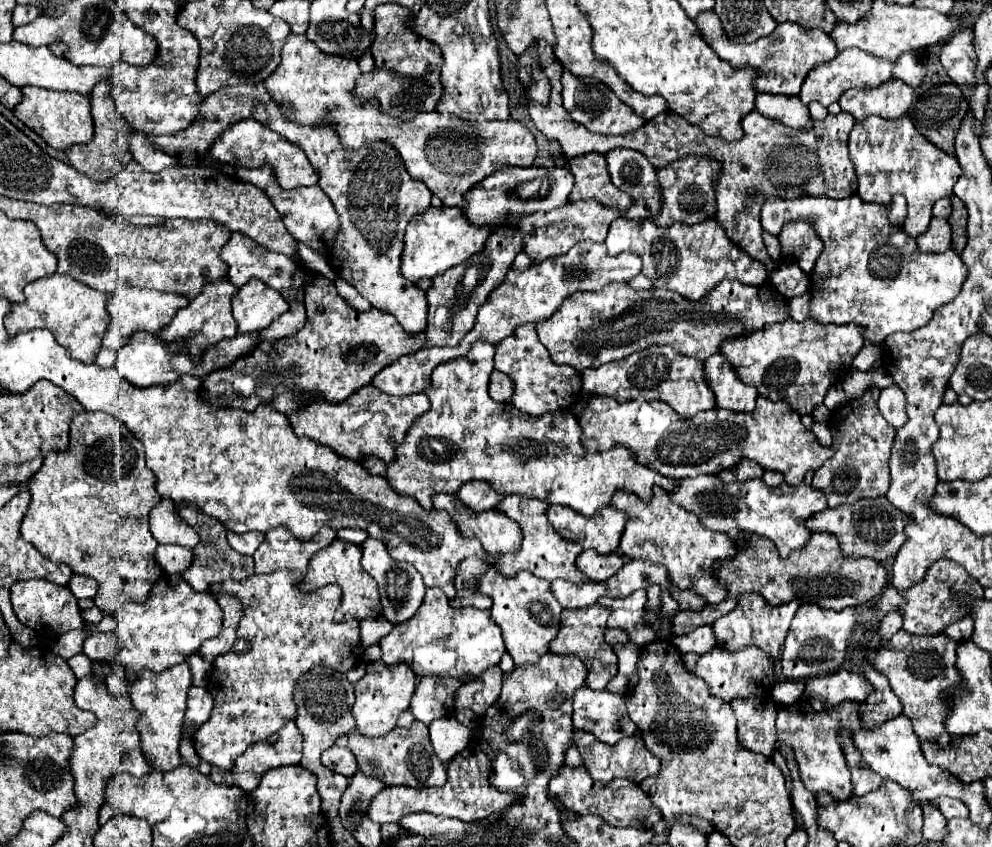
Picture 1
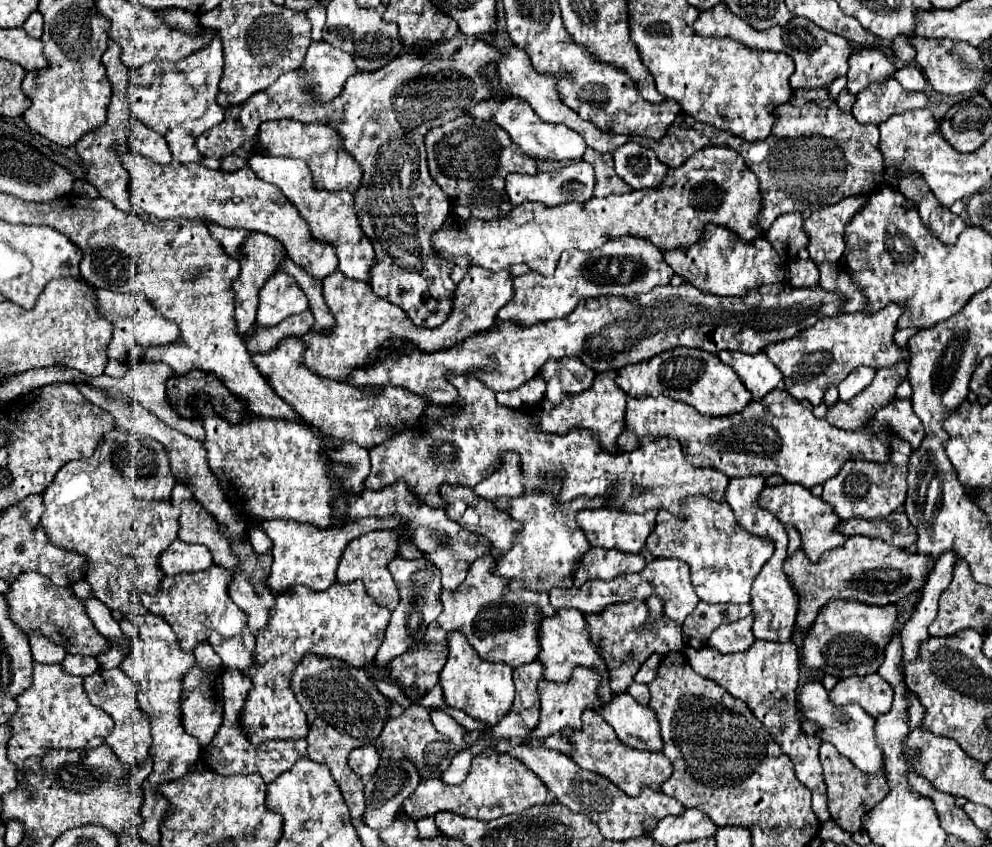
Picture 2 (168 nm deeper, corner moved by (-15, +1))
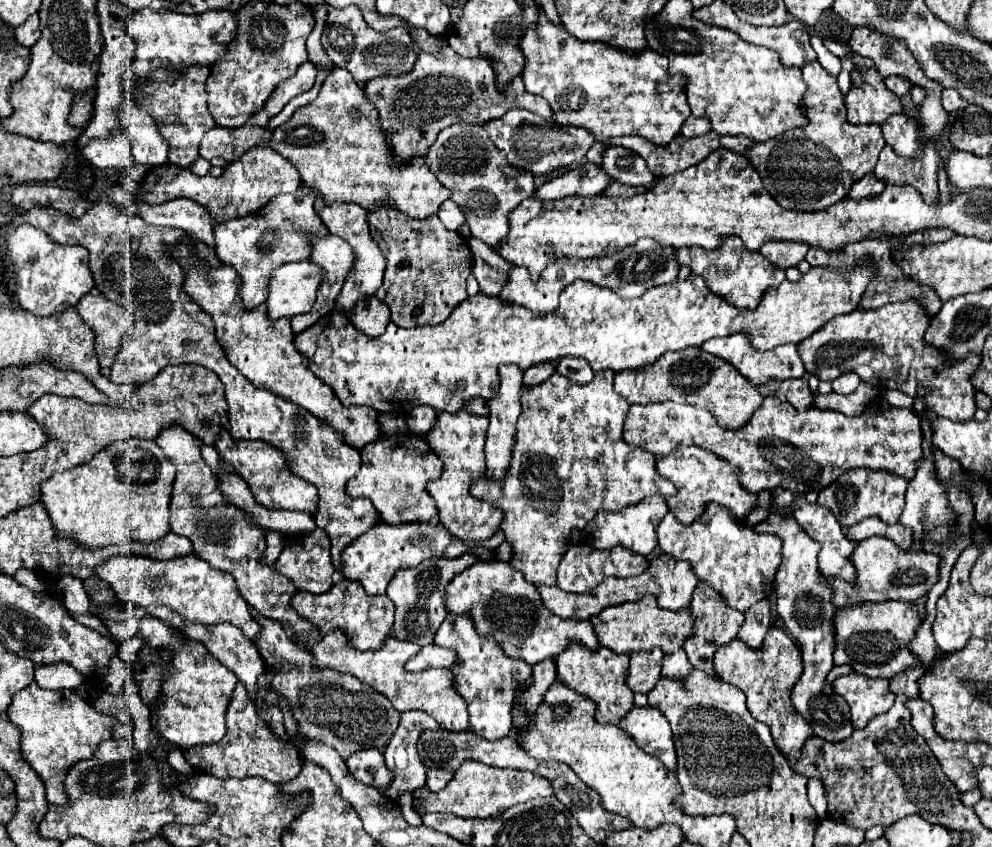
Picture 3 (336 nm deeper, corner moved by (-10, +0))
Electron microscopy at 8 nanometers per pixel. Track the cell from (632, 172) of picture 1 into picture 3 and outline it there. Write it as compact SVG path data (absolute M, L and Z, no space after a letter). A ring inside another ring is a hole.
M608 147L604 153L602 169L618 183L624 185L644 185L650 187L654 183L654 175L650 173L646 161L626 149L626 147Z

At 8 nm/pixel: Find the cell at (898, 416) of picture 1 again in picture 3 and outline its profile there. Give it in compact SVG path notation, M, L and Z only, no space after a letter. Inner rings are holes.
M766 397L766 401L752 413L750 421L742 429L724 429L716 423L716 419L706 411L692 405L678 405L678 403L658 403L658 405L632 405L624 425L624 441L628 445L646 449L654 455L672 453L676 447L696 445L710 453L718 453L718 457L730 461L734 469L738 469L738 481L748 493L758 493L762 489L784 487L796 493L808 491L822 491L826 485L836 481L844 471L856 467L868 469L882 469L894 475L902 475L912 479L918 467L918 459L922 457L922 429L920 419L912 409L892 407L886 399L878 397L878 403L872 401L866 407L866 413L860 417L846 417L838 411L824 411L818 407L798 411L788 401L780 401L776 397Z

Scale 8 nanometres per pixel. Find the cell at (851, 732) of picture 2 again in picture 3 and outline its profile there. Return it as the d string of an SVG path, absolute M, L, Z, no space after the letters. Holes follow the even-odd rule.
M770 513L770 517L754 527L758 533L772 533L782 539L782 565L778 567L776 577L776 597L778 597L778 615L782 617L788 633L798 641L804 659L804 673L792 689L792 705L796 711L810 723L814 735L826 741L844 741L852 735L854 727L850 721L848 703L832 691L832 685L826 683L828 671L834 667L834 627L832 617L836 607L830 603L830 587L820 583L820 571L816 555L820 545L814 543L806 531L796 523L794 517L780 517Z

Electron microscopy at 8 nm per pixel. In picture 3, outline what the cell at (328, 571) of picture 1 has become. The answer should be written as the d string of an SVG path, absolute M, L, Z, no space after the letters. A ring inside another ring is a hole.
M418 521L418 523L406 523L406 525L374 525L370 531L366 531L362 537L352 541L342 551L342 577L350 581L360 581L366 593L382 595L394 577L398 569L404 567L416 567L424 559L438 557L446 547L450 545L450 533L444 529L444 525L436 521Z

